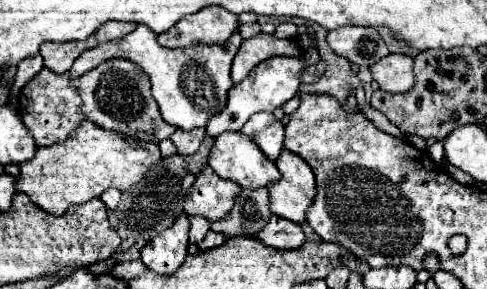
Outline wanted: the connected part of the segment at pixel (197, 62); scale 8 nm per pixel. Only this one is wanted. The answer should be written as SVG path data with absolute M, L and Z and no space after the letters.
M139 25L133 33L125 35L123 39L107 41L95 49L81 53L75 59L69 75L71 75L71 79L79 79L81 75L85 75L93 67L101 65L109 57L121 55L125 59L131 59L149 75L149 81L153 87L153 97L159 103L161 117L167 123L171 123L183 131L191 131L195 127L205 127L213 115L217 115L225 109L227 93L233 87L233 83L229 79L231 63L233 63L235 53L241 47L241 41L243 41L241 35L235 33L229 39L229 43L225 43L225 45L199 45L195 49L187 47L183 51L171 51L157 43L157 35L149 27Z

